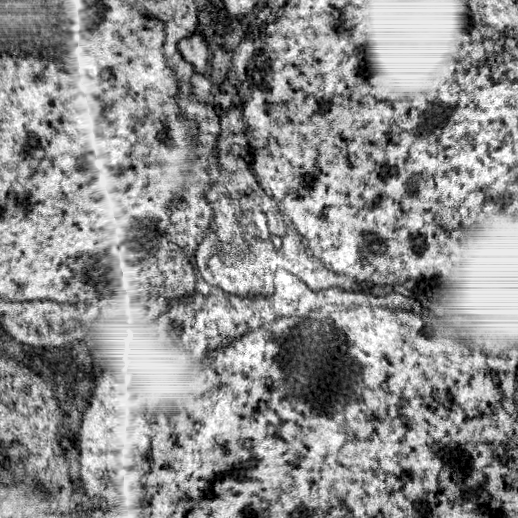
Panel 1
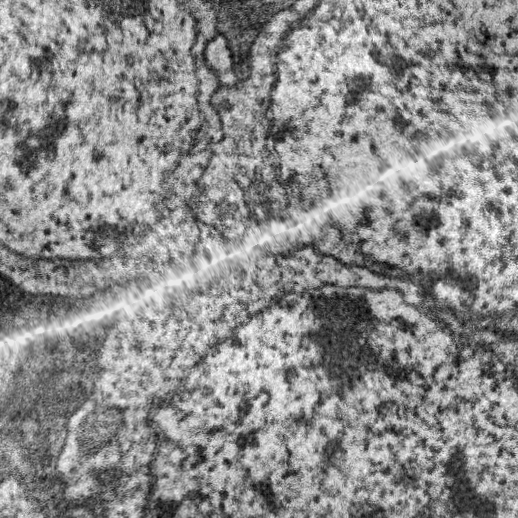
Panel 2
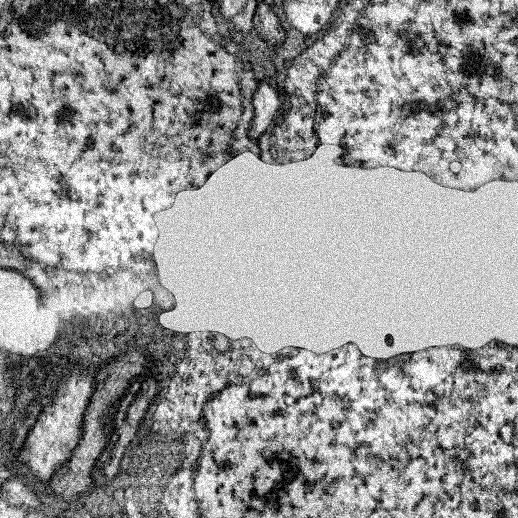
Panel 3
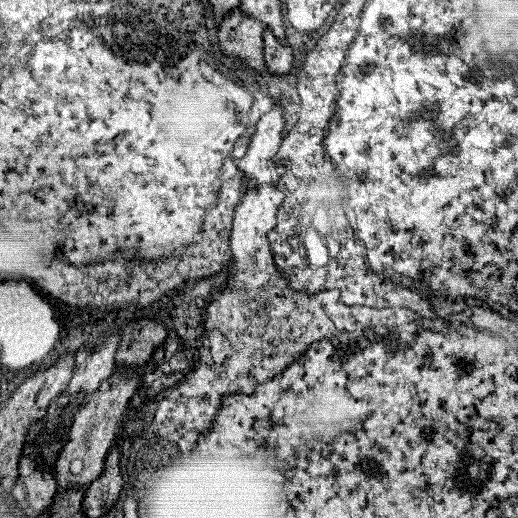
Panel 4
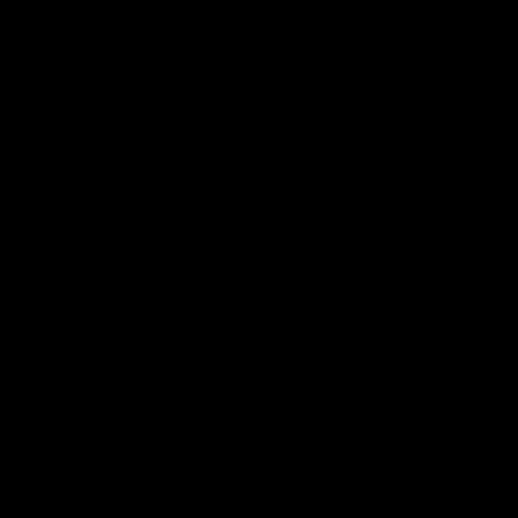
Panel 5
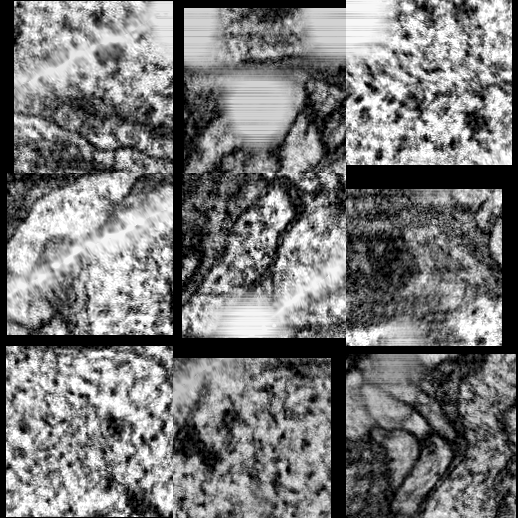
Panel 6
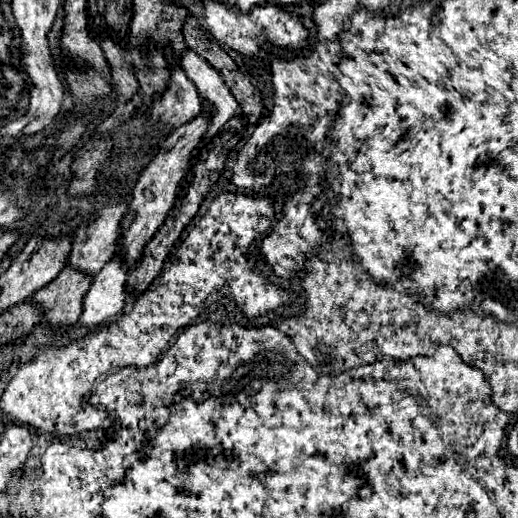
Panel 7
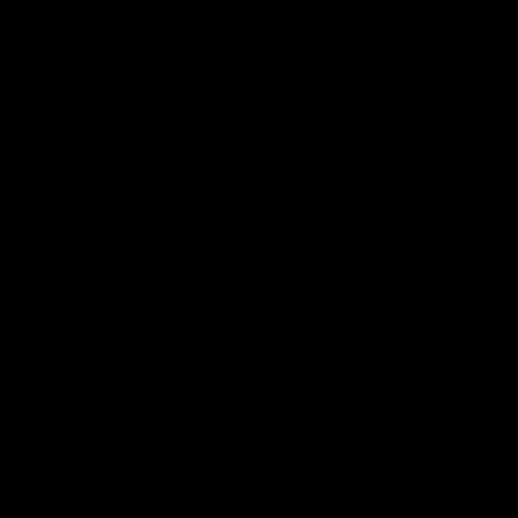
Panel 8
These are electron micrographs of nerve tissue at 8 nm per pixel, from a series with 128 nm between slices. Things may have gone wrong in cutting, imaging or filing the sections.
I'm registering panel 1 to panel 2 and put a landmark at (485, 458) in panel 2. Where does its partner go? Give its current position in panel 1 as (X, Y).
(485, 452)

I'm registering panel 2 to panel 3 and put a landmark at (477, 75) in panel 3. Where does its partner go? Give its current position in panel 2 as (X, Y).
(434, 58)

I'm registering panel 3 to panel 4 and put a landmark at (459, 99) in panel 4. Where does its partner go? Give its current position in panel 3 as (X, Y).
(450, 96)

